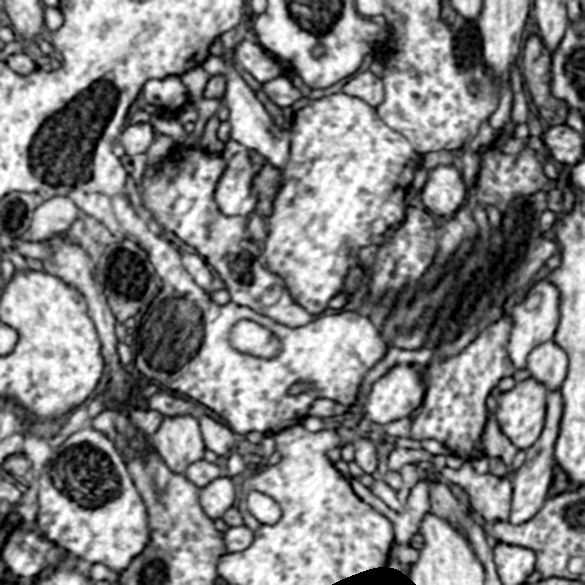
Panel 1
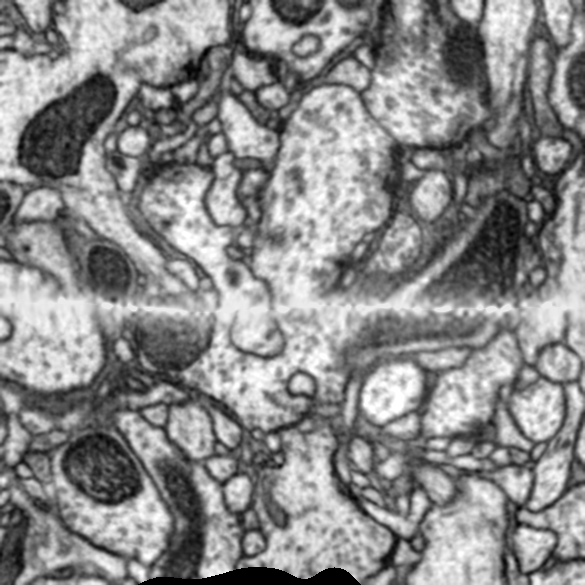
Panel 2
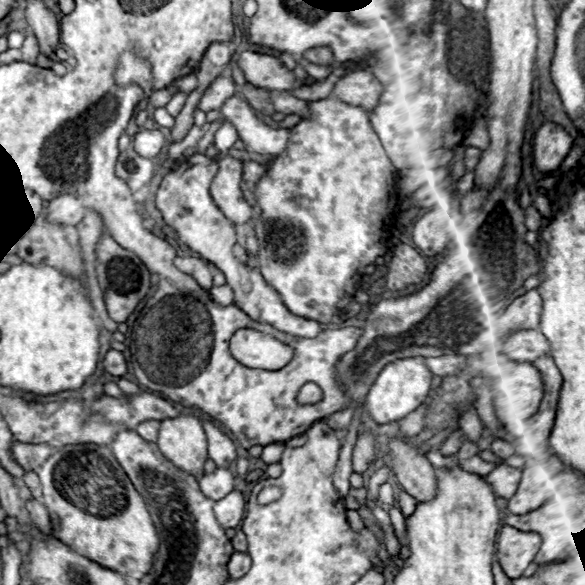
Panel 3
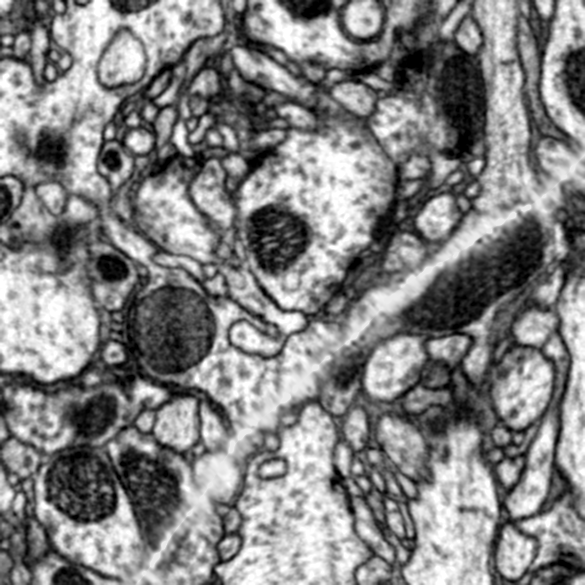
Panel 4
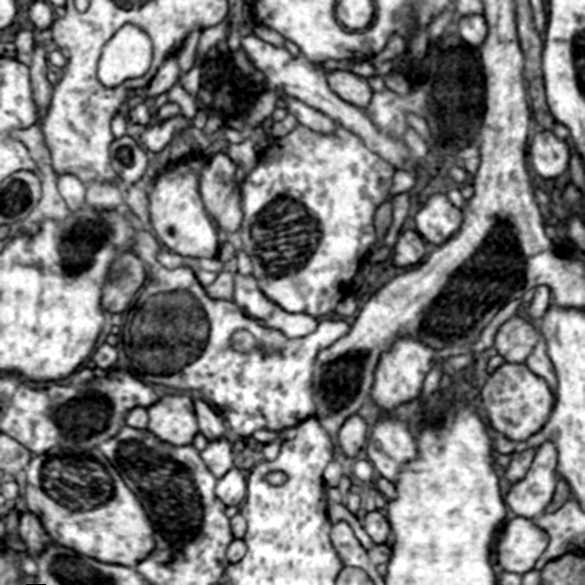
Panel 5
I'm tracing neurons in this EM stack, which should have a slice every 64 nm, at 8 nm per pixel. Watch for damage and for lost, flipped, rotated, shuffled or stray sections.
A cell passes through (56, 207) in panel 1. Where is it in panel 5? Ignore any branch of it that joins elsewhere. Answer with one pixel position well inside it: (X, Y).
(73, 189)

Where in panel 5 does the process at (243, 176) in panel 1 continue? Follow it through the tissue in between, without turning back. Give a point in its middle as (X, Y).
(218, 190)

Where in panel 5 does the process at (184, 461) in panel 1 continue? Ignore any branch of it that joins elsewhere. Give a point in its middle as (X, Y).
(173, 419)

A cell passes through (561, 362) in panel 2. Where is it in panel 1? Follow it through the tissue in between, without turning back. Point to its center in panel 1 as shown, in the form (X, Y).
(549, 364)

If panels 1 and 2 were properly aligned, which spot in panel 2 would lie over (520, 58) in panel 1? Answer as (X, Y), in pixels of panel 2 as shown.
(527, 67)

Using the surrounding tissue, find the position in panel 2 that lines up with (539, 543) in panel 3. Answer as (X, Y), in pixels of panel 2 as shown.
(552, 539)

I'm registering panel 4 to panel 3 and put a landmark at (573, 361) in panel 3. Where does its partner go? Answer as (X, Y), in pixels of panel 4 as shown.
(584, 351)

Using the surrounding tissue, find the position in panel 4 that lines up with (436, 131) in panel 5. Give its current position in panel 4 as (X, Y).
(438, 139)

